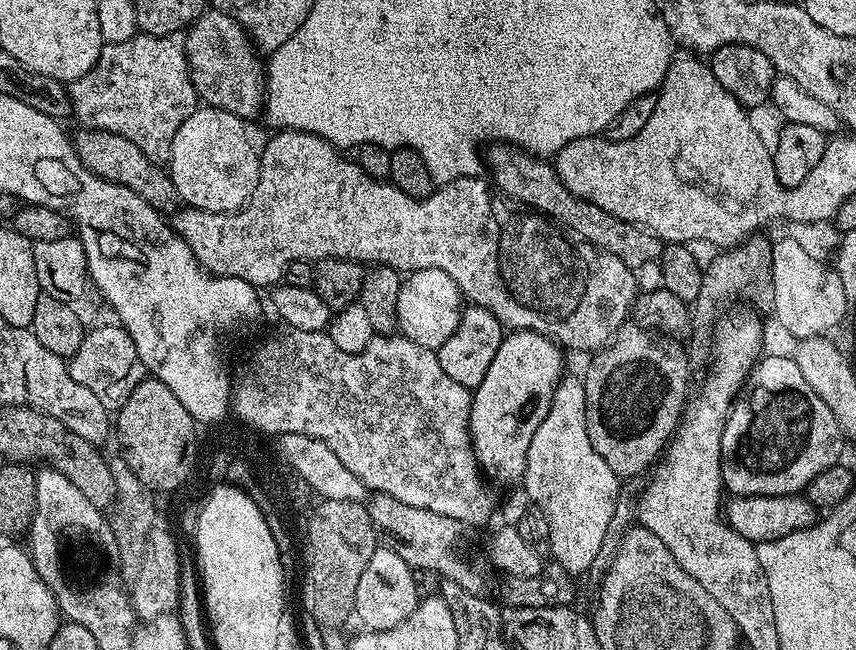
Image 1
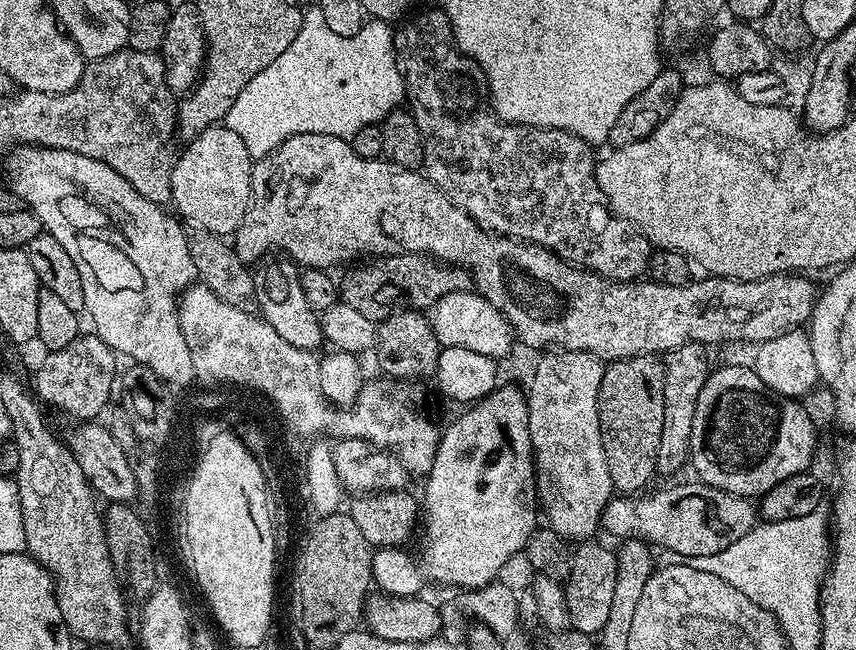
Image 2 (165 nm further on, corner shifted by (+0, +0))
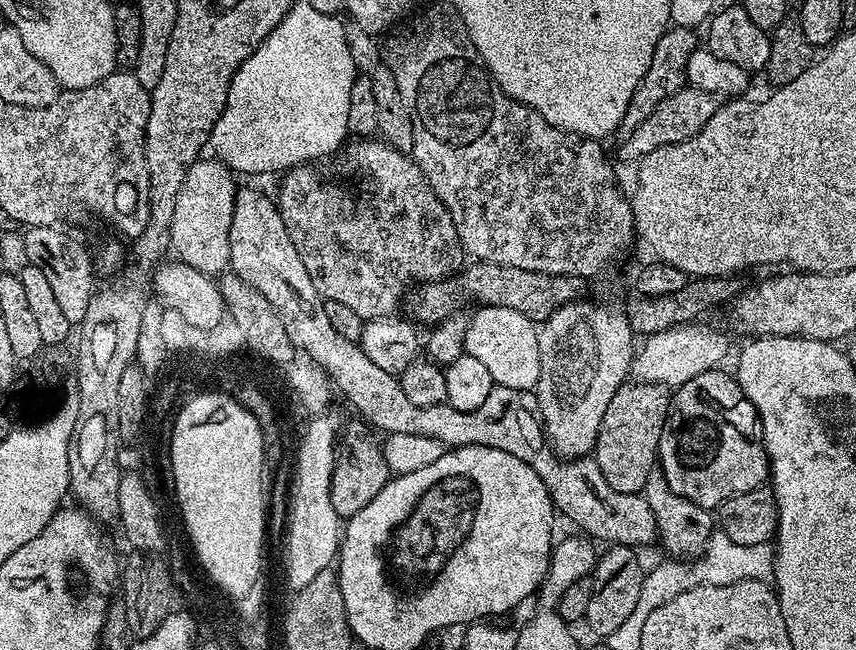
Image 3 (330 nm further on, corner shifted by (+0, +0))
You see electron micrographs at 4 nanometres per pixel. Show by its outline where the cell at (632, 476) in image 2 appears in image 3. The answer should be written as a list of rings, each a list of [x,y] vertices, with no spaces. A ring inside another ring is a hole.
[[[625,382],[610,398],[602,426],[596,439],[594,459],[602,470],[602,478],[610,482],[618,494],[643,493],[646,478],[658,467],[660,439],[668,417],[669,389],[662,384]]]

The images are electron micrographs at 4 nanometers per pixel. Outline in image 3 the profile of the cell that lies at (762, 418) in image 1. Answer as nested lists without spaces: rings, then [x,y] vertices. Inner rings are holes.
[[[706,370],[671,393],[658,457],[670,490],[709,510],[718,509],[736,494],[765,487],[770,476],[760,415],[744,396],[735,375],[720,371],[724,370]]]

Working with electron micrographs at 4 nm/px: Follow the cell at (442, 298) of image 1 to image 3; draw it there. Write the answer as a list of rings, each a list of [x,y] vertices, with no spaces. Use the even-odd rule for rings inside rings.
[[[480,306],[473,312],[476,313],[470,316],[468,329],[464,332],[465,353],[486,365],[493,385],[510,386],[510,390],[535,389],[540,377],[540,359],[538,328],[534,321],[509,308]]]

